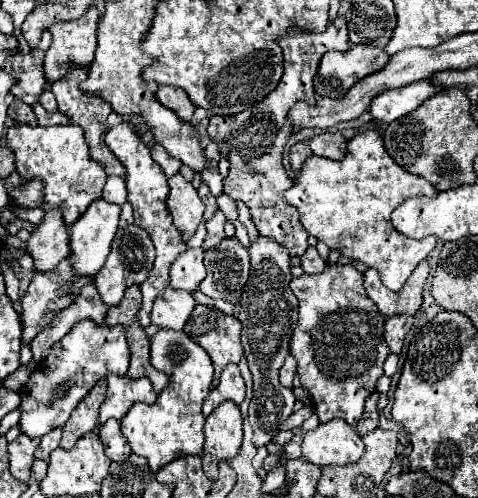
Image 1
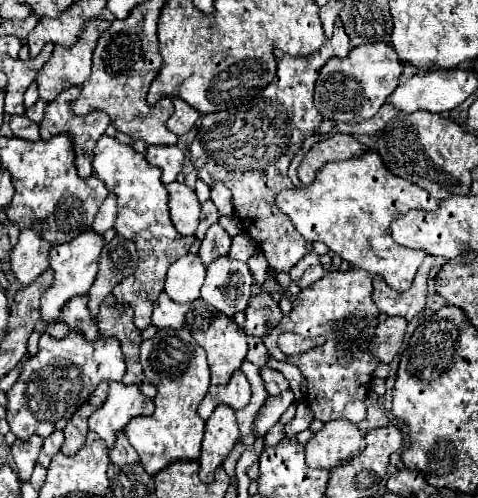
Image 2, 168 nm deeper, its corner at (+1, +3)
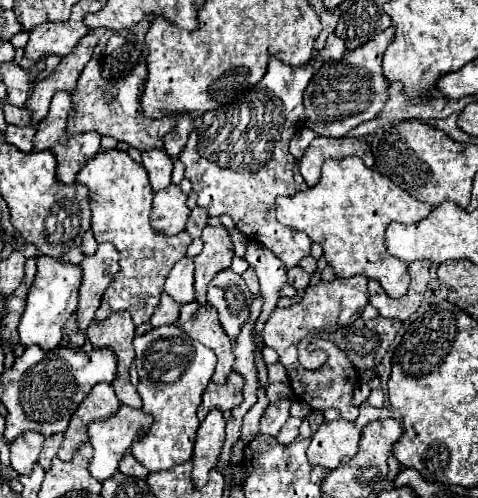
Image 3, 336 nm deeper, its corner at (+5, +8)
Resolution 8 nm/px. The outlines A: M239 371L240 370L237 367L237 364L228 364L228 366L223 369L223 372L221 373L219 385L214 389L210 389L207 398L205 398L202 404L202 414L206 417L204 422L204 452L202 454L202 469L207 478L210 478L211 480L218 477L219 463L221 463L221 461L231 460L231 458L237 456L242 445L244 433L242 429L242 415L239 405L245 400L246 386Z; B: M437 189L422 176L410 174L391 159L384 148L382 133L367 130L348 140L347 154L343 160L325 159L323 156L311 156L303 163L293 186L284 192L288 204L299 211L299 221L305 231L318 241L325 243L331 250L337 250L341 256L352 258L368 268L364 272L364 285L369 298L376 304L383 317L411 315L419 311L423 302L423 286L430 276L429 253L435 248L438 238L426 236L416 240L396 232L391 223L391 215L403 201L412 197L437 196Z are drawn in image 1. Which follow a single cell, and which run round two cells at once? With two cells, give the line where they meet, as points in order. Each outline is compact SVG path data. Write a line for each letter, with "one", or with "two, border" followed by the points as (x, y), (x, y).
A: two, border (238, 405), (232, 400), (226, 400), (220, 403), (206, 417)
B: two, border (426, 259), (416, 266), (397, 291), (385, 286), (379, 275), (368, 268)

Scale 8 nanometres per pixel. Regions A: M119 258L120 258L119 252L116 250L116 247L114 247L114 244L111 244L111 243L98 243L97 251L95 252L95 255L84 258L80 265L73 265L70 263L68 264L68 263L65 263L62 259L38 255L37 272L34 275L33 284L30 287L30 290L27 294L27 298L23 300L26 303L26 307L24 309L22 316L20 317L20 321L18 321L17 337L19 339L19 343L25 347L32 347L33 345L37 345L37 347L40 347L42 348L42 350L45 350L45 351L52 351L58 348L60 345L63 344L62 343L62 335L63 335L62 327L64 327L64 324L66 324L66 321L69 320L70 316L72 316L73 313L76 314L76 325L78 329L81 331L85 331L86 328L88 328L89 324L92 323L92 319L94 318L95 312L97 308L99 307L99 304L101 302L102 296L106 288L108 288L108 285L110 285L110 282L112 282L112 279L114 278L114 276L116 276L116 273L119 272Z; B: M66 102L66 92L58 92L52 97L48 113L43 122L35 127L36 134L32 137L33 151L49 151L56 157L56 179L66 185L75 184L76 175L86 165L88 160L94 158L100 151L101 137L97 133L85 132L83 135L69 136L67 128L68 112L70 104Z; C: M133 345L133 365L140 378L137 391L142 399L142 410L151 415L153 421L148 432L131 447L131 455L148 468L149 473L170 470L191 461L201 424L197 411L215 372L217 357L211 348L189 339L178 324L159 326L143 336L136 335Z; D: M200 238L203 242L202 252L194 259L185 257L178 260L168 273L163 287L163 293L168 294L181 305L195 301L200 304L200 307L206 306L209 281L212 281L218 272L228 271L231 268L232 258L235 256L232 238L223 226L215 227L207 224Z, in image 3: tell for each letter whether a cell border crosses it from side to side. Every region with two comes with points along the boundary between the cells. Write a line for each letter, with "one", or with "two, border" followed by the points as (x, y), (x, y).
A: two, border (80, 265), (80, 283), (74, 312)
B: one
C: one
D: two, border (193, 259), (193, 292), (195, 300)

